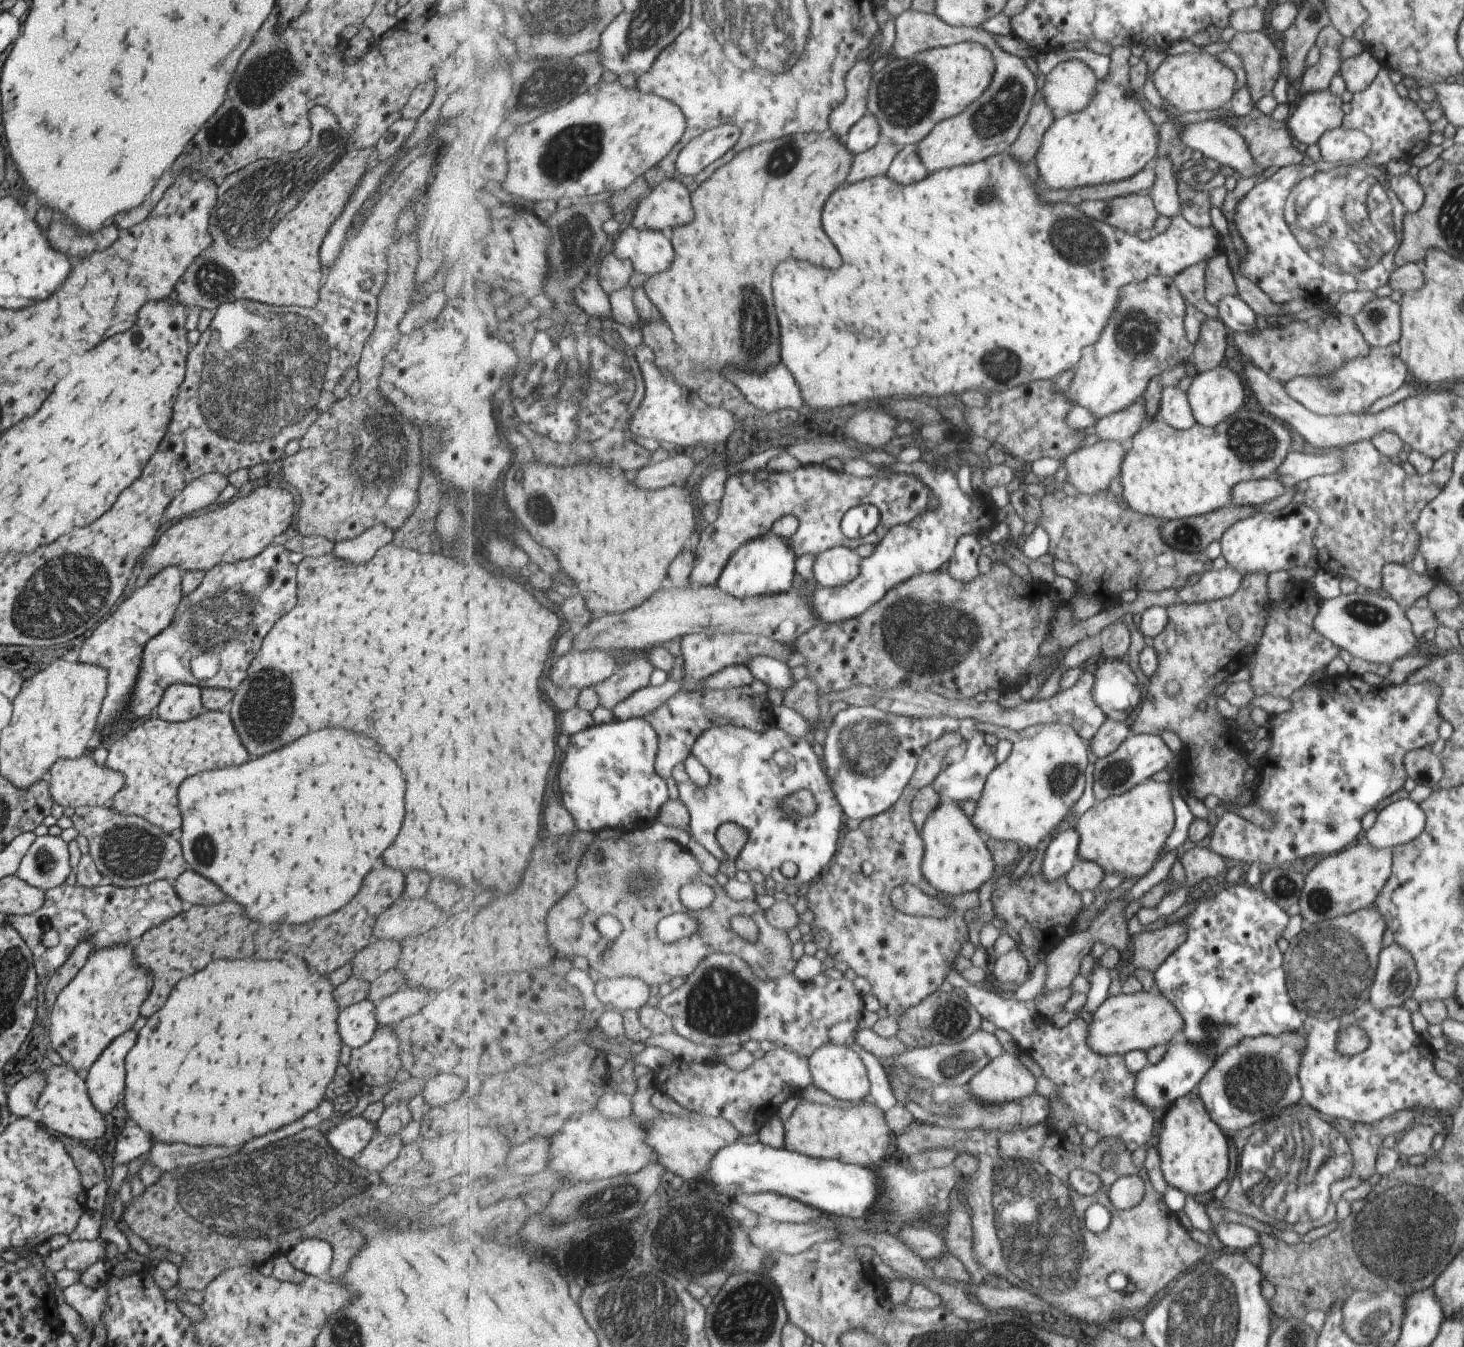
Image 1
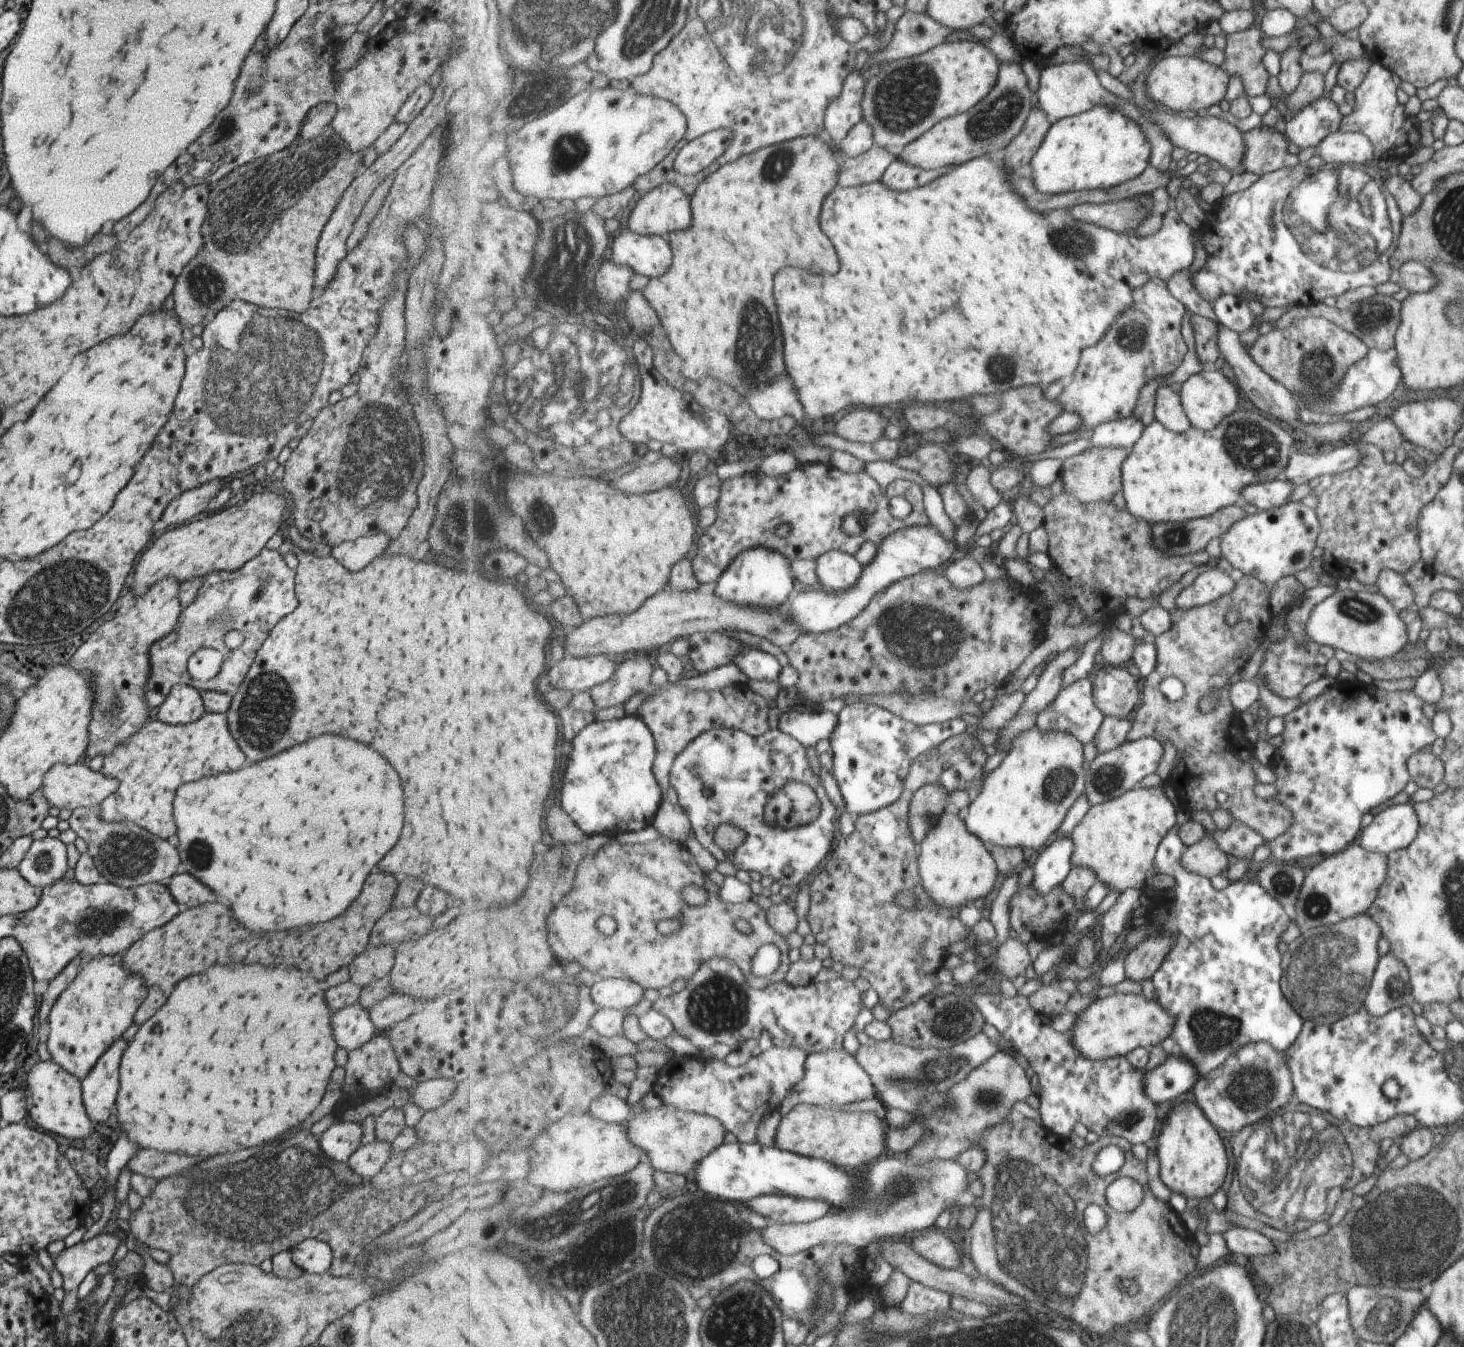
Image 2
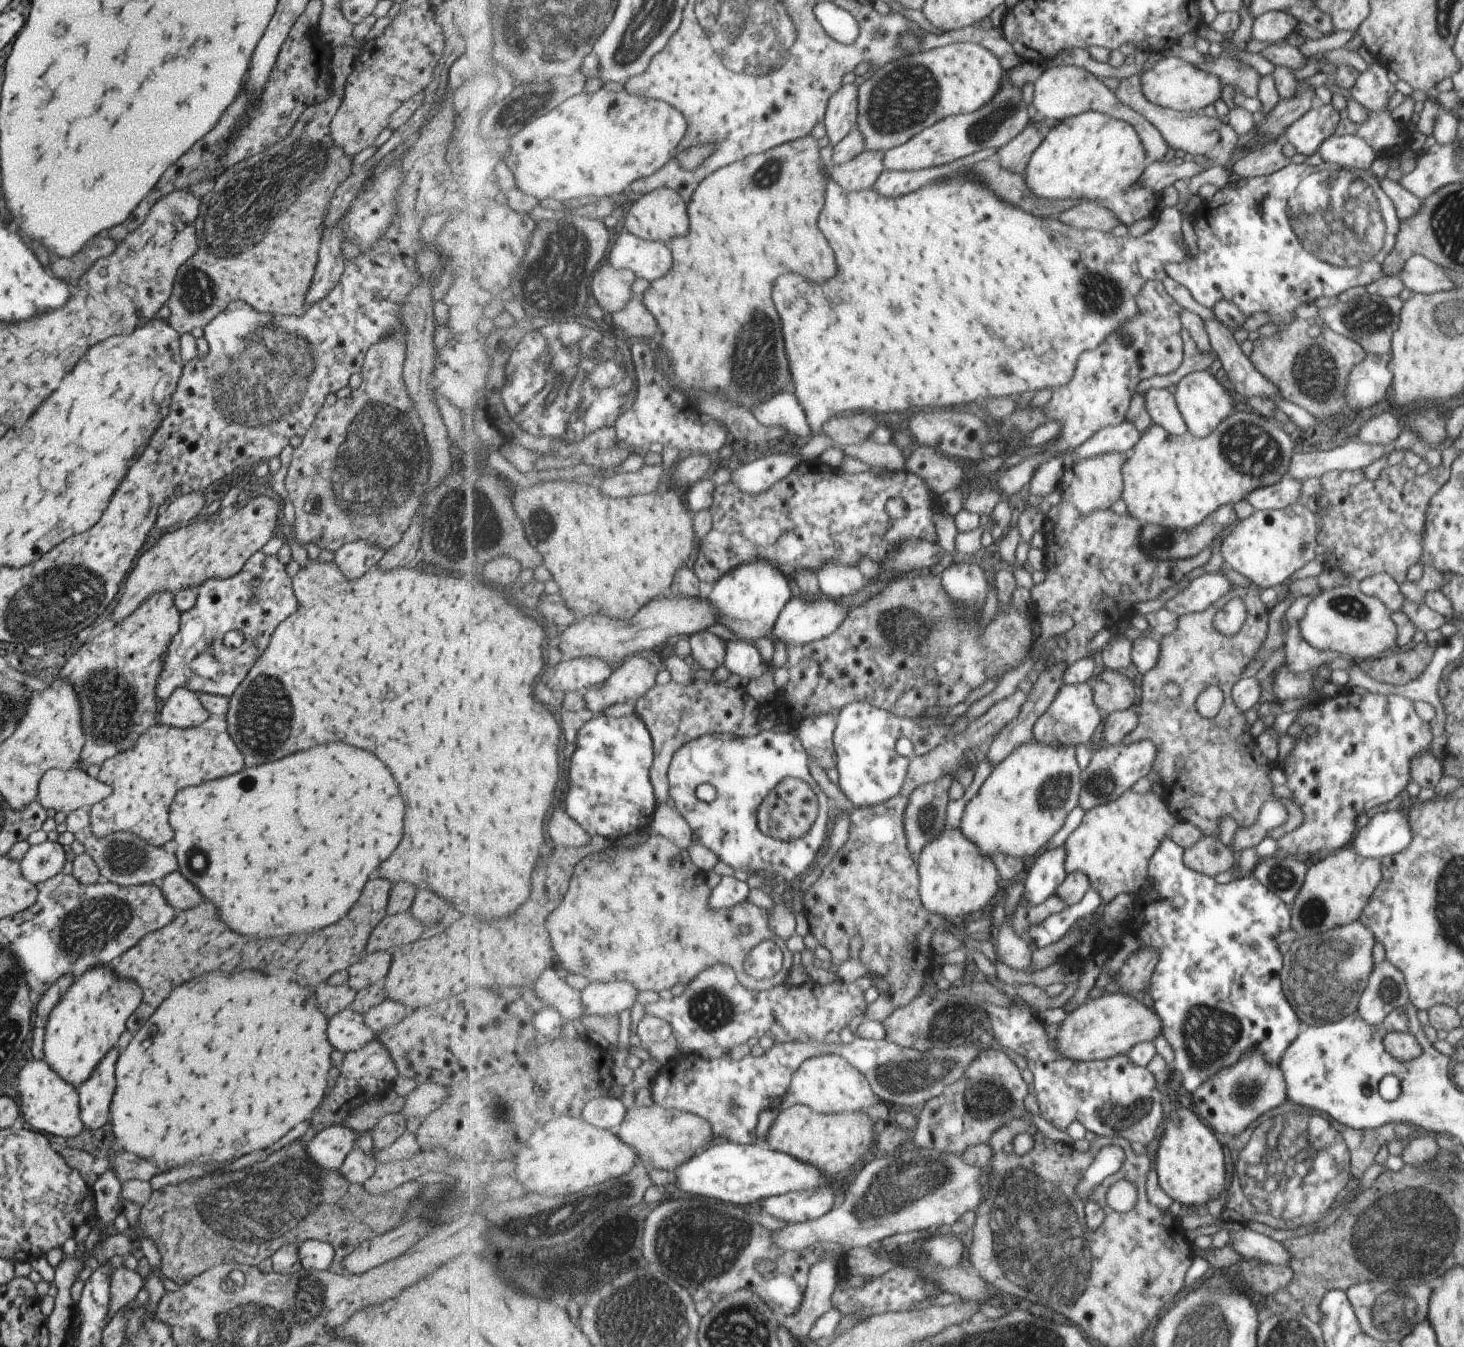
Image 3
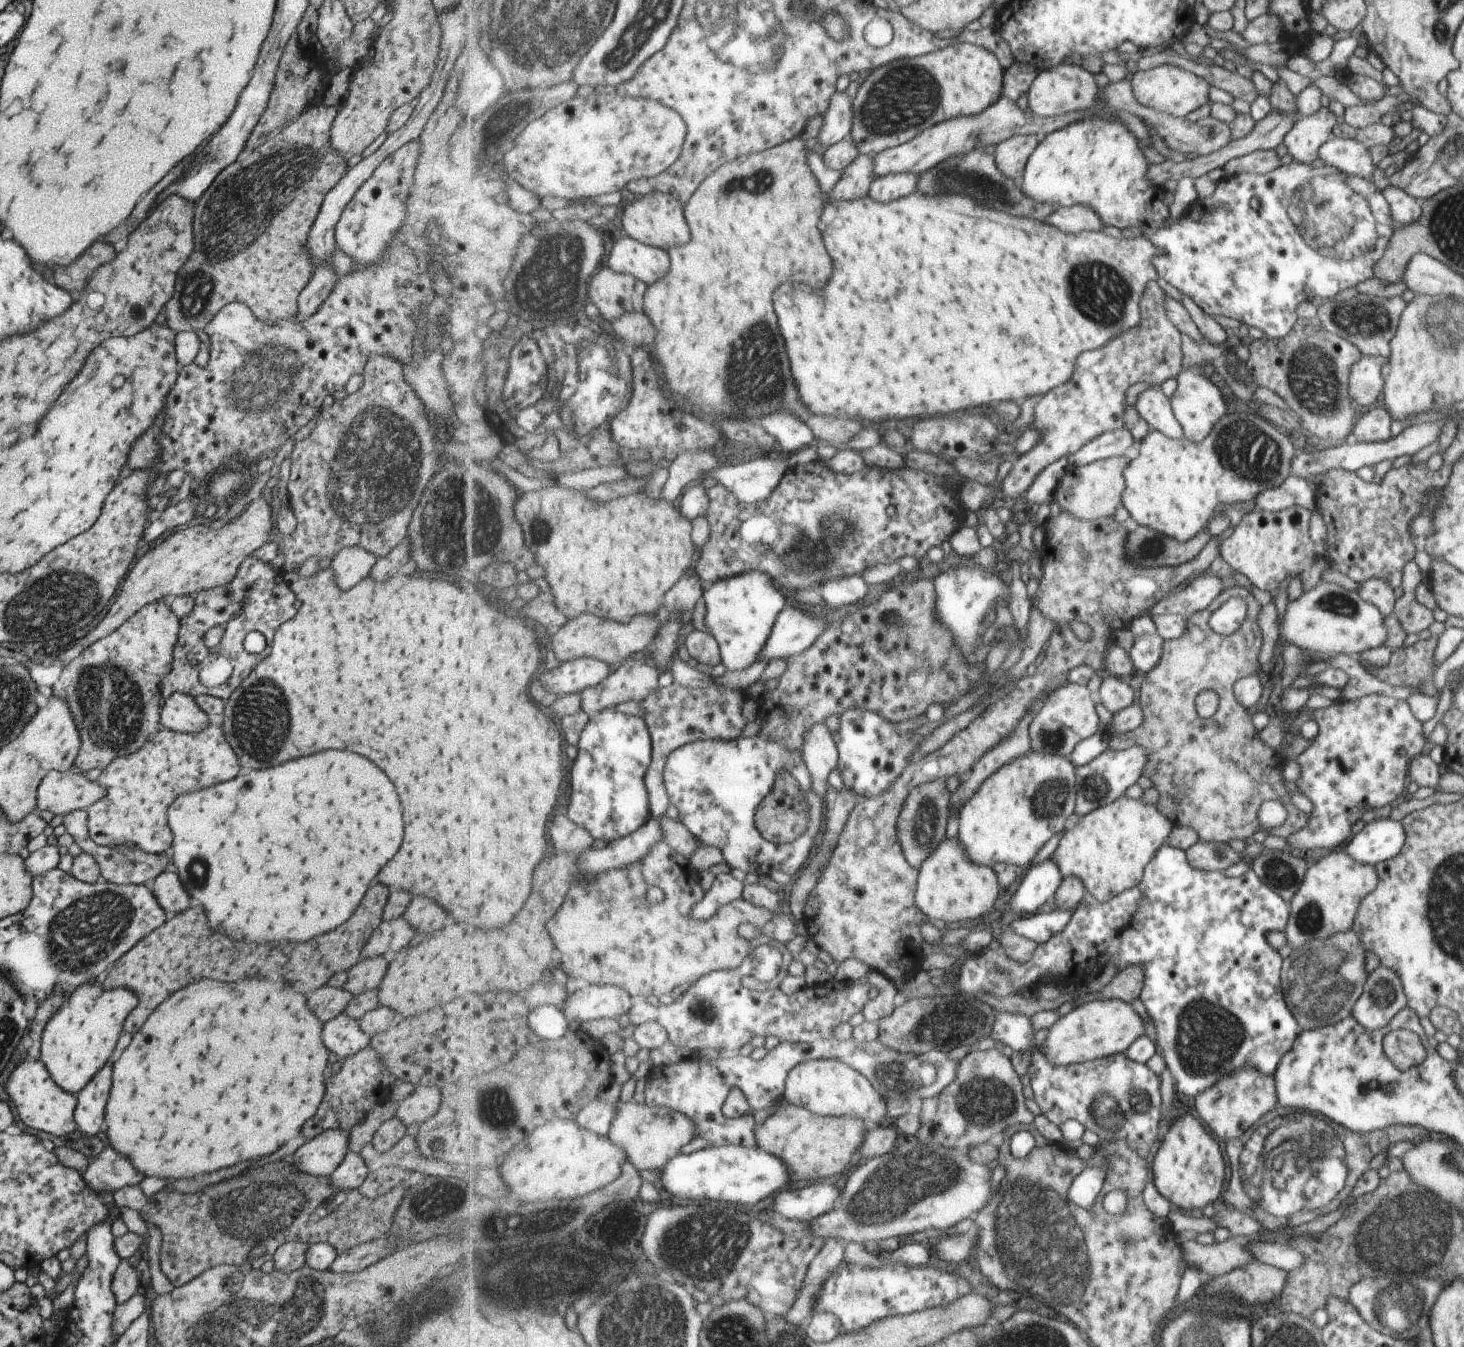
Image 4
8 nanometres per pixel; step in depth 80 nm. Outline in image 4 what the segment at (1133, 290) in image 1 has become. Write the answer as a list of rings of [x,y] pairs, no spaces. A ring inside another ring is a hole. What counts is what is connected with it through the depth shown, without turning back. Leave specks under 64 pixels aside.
[[[1149,281],[1147,286],[1145,286],[1144,292],[1139,300],[1140,307],[1140,322],[1139,324],[1132,326],[1126,333],[1120,334],[1115,338],[1112,338],[1111,341],[1108,342],[1107,345],[1104,346],[1103,349],[1097,349],[1094,351],[1085,351],[1076,362],[1076,372],[1073,373],[1072,380],[1066,382],[1064,385],[1057,387],[1056,389],[1050,390],[1040,402],[1035,406],[1035,420],[1032,424],[1038,429],[1042,430],[1042,441],[1030,450],[1025,455],[1020,456],[1015,462],[1011,471],[1007,474],[1007,476],[1003,479],[1002,491],[1007,495],[1009,500],[1015,499],[1023,492],[1023,490],[1027,490],[1031,484],[1033,484],[1033,480],[1040,476],[1040,472],[1047,469],[1049,465],[1052,465],[1054,462],[1057,462],[1060,458],[1068,457],[1073,453],[1076,453],[1080,448],[1087,445],[1088,442],[1095,440],[1097,437],[1100,437],[1103,433],[1108,433],[1109,431],[1114,431],[1120,429],[1125,426],[1124,424],[1124,414],[1128,408],[1127,405],[1127,390],[1129,390],[1129,386],[1133,386],[1138,382],[1146,382],[1148,386],[1159,386],[1164,380],[1167,378],[1176,378],[1177,373],[1181,370],[1180,362],[1182,361],[1182,350],[1180,347],[1180,331],[1177,330],[1177,327],[1173,324],[1171,319],[1168,318],[1166,306],[1164,305],[1166,301],[1166,296],[1164,292],[1159,288],[1159,285],[1155,281]]]

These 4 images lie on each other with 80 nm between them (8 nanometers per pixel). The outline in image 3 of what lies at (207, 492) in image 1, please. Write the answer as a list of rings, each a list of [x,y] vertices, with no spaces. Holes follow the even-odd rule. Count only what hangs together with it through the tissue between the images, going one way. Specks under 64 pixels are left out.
[[[190,491],[179,494],[165,503],[159,514],[156,516],[154,527],[157,530],[169,530],[169,526],[185,524],[191,518],[199,514],[199,510],[205,504],[205,496],[200,491]]]

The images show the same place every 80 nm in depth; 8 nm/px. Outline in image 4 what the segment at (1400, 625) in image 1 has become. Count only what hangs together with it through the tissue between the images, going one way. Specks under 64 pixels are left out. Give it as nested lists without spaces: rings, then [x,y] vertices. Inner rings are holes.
[[[1318,581],[1311,589],[1303,591],[1298,599],[1288,601],[1283,618],[1277,619],[1276,625],[1282,648],[1285,645],[1297,645],[1305,649],[1312,656],[1312,660],[1315,660],[1315,658],[1335,655],[1357,656],[1366,650],[1384,646],[1388,638],[1388,628],[1384,625],[1384,618],[1382,612],[1377,610],[1373,603],[1362,599],[1357,590],[1349,591],[1335,583]]]

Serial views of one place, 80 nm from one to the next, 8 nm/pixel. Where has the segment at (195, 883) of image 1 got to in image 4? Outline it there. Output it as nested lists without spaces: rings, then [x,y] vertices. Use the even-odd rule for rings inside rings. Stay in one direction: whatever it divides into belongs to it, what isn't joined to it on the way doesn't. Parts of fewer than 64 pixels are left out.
[[[163,870],[149,886],[158,905],[164,910],[167,921],[193,904],[179,877],[173,872]]]

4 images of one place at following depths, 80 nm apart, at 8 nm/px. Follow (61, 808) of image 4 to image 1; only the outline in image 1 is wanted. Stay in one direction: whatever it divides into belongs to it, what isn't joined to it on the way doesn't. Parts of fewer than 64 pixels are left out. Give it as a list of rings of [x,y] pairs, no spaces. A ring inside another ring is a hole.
[[[81,755],[74,759],[57,759],[46,775],[48,791],[55,804],[62,808],[77,808],[91,805],[103,807],[108,804],[111,797],[123,786],[124,778],[121,773],[111,770],[105,765],[97,765],[91,756]]]

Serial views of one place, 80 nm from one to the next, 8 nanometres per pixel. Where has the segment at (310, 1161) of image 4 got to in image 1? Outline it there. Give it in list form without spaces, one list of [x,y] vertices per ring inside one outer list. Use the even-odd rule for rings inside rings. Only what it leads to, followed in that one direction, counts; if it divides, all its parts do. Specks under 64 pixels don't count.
[[[359,1115],[336,1124],[326,1132],[327,1142],[345,1158],[357,1156],[375,1134],[376,1122],[367,1121]]]

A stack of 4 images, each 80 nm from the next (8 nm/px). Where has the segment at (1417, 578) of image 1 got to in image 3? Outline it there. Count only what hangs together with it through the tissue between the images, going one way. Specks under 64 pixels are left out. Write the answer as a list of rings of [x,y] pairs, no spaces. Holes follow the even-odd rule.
[[[1386,572],[1374,574],[1354,584],[1362,593],[1377,597],[1389,611],[1399,611],[1405,600],[1398,584]]]

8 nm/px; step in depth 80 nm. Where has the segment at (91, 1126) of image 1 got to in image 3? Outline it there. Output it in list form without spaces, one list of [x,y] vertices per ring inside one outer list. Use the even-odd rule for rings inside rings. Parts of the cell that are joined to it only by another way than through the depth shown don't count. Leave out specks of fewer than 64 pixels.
[[[33,1059],[25,1063],[16,1079],[16,1091],[21,1100],[18,1108],[20,1116],[30,1128],[62,1137],[77,1136],[85,1128],[79,1118],[77,1089],[51,1070],[43,1059]]]

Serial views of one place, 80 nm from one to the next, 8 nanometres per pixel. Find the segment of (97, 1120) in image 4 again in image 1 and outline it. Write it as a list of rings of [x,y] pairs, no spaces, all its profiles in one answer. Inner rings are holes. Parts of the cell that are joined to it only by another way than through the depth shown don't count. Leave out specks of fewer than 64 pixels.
[[[135,1030],[116,1036],[88,1068],[85,1084],[92,1105],[106,1115],[119,1100],[125,1078],[124,1058],[135,1044]]]

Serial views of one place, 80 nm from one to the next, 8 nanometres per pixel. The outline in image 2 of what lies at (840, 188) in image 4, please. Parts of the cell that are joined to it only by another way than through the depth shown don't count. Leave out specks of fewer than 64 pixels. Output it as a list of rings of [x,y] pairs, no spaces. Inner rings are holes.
[[[874,144],[865,154],[845,159],[838,184],[842,187],[860,187],[881,181],[896,158],[895,151]]]

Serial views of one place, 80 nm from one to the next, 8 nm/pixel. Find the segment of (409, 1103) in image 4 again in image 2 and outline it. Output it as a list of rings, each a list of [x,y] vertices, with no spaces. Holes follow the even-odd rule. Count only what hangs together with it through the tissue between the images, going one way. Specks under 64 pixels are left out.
[[[435,1077],[419,1082],[411,1090],[410,1101],[422,1108],[424,1112],[433,1111],[443,1106],[455,1095],[455,1090],[460,1087],[453,1079]]]

